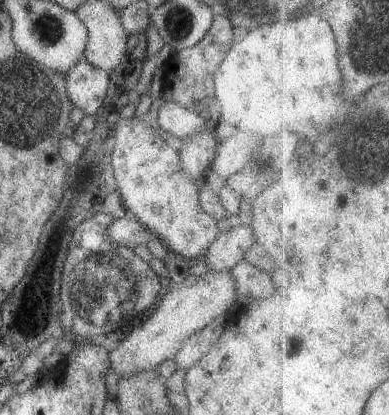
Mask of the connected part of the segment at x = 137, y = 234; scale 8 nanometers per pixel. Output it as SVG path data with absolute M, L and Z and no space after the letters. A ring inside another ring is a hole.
M131 216L112 220L107 227L107 234L118 247L126 246L131 250L136 250L138 245L146 246L152 238L157 238L154 233Z

